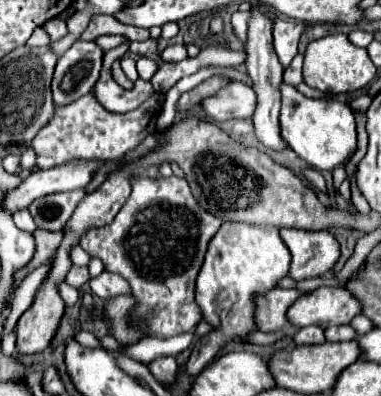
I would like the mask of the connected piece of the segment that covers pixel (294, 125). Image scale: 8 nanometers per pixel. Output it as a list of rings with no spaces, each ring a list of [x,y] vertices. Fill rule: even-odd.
[[[281,83],[281,137],[287,147],[291,147],[309,167],[317,171],[333,171],[343,165],[357,151],[357,131],[355,119],[347,103],[339,99],[309,99],[301,95],[295,87]]]

